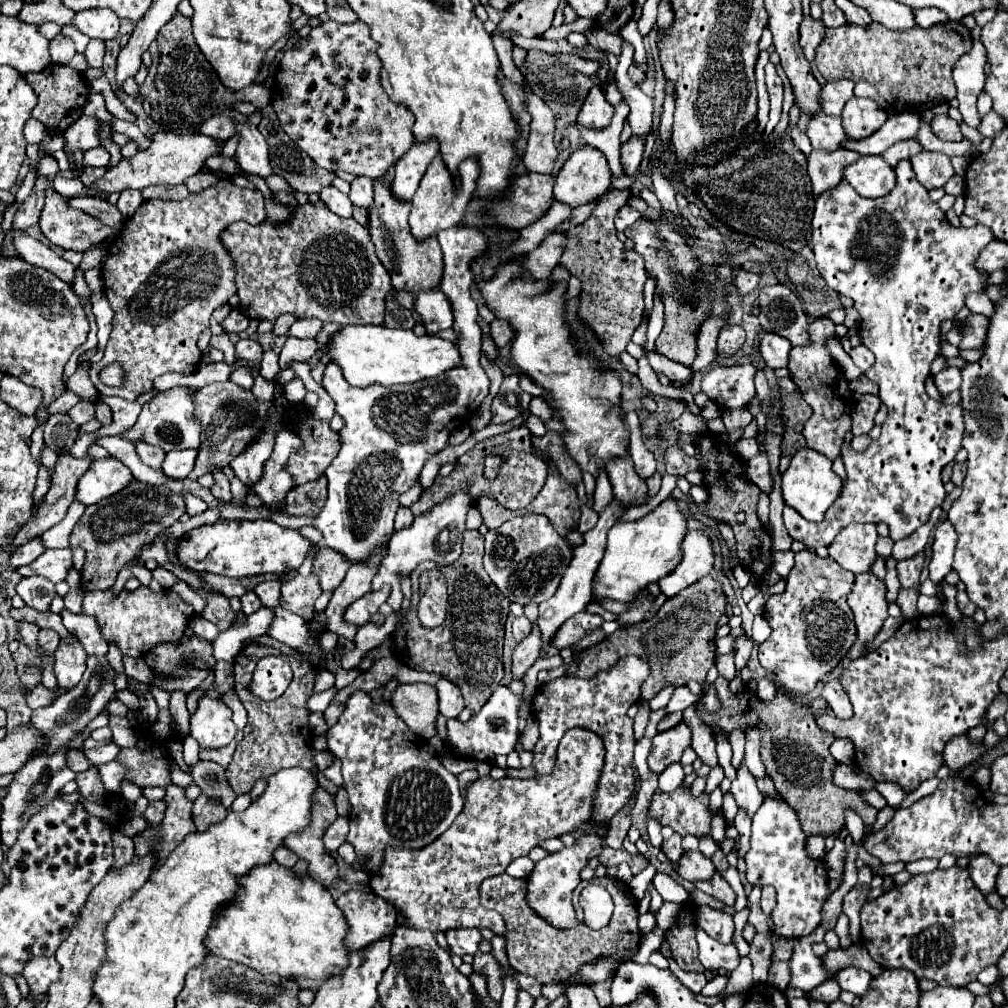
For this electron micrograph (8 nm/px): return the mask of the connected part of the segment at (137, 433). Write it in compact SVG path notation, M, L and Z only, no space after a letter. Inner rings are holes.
M173 387L149 403L143 405L143 411L137 419L137 423L123 431L123 439L137 443L137 439L145 439L149 445L157 445L165 451L171 449L197 449L201 445L201 421L193 415L193 403L191 403L193 389L189 387Z

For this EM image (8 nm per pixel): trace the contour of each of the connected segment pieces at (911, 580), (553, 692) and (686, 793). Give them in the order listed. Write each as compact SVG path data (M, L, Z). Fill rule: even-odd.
M925 553L913 555L913 559L903 559L901 563L897 563L901 587L917 587L919 585L919 575L921 575L923 563L925 563Z
M623 657L611 671L599 673L593 679L579 679L579 677L559 677L539 687L537 695L533 697L533 715L539 721L541 737L533 749L532 766L536 776L550 774L557 757L557 745L563 733L571 727L587 727L595 731L605 747L607 747L607 761L601 773L599 791L595 797L593 821L607 823L633 795L635 791L635 777L633 777L633 719L627 717L627 709L639 699L641 683L649 675L649 665L639 657Z
M681 783L671 793L663 793L659 789L655 791L649 805L647 821L655 819L661 825L673 827L673 831L681 837L695 835L697 839L701 839L705 835L711 835L711 821L715 815L721 815L721 819L725 819L721 809L709 809L709 793L701 793L695 797L691 793L691 787Z

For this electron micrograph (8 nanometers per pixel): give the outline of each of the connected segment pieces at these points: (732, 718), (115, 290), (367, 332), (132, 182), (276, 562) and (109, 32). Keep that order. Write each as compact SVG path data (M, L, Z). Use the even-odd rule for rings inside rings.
M717 677L715 689L723 707L719 713L713 715L703 713L703 723L719 725L725 733L731 733L733 729L745 731L751 725L761 727L765 731L761 743L761 759L779 795L799 813L805 835L821 837L837 835L845 825L847 809L853 809L859 817L863 819L869 817L869 821L875 823L877 817L875 807L871 807L857 791L843 789L833 783L833 771L839 763L829 753L829 747L837 737L817 727L811 707L801 705L793 697L785 695L785 691L777 691L777 697L773 701L761 701L757 695L749 691L733 695L729 691L729 681L725 677Z
M229 179L219 181L201 193L191 193L183 201L145 201L133 217L125 219L121 235L113 241L113 251L109 253L101 273L105 281L105 297L113 309L113 331L107 343L107 351L99 363L93 363L89 377L101 395L115 395L127 401L137 401L139 395L153 389L155 377L163 373L195 373L201 361L201 351L197 341L205 329L209 329L209 319L217 307L223 307L235 293L235 269L229 253L219 241L219 233L235 223L249 221L253 225L265 219L265 199L257 189L239 189ZM119 361L127 371L127 381L123 387L107 387L97 375L99 369L109 363Z
M347 325L329 345L331 361L343 369L345 379L353 387L367 387L371 383L383 383L387 387L395 383L415 383L463 365L455 343L435 335L417 337L411 329L389 329L385 325Z
M157 131L151 137L149 149L139 151L135 157L123 159L117 167L107 169L107 173L95 185L91 185L91 195L95 195L99 189L113 193L113 191L125 191L125 189L145 189L149 185L159 185L159 183L169 183L169 185L185 183L187 177L191 177L203 169L207 157L219 155L221 149L223 149L221 141L209 139L207 135L185 135L185 137L181 137L181 135Z
M217 521L213 525L203 525L189 535L177 547L177 555L183 565L195 571L209 571L229 577L251 577L267 573L285 573L299 569L307 555L317 551L317 545L303 537L299 531L281 527L273 521Z
M89 9L89 11L77 11L73 17L73 25L95 39L113 39L119 33L119 17L113 15L113 11L105 9Z

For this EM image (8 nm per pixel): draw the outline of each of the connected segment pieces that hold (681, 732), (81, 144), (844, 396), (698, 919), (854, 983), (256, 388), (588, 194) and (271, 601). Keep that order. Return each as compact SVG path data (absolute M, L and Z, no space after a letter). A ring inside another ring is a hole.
M685 721L661 731L653 737L653 749L649 755L649 769L661 773L669 763L679 761L683 751L691 745L691 729Z
M81 115L77 119L77 123L73 123L73 127L69 127L69 131L63 133L65 135L65 153L75 153L75 151L89 151L91 147L99 145L99 137L97 137L97 119Z
M827 317L815 319L809 325L809 333L811 333L811 345L793 347L791 357L789 357L789 371L793 373L793 381L799 385L801 393L805 395L805 401L813 407L813 415L805 423L803 435L805 435L809 449L819 451L821 455L825 455L829 459L837 459L841 455L843 435L845 435L845 431L851 429L849 383L825 347L825 339L835 333L835 325Z
M697 907L695 909L695 923L699 929L703 929L709 937L717 939L719 943L731 943L733 939L733 917L717 911L713 907Z
M845 967L841 971L835 973L841 989L845 991L851 991L853 995L857 997L863 997L871 991L871 981L873 981L873 975L869 975L867 971L863 969L857 969L857 967Z
M257 377L255 379L255 385L253 385L253 395L257 395L263 403L265 401L271 401L273 399L273 391L275 391L275 383L269 383L269 381L265 381L263 377Z
M581 145L563 163L553 195L569 207L585 205L611 187L611 169L603 151L591 145Z
M279 579L259 583L253 591L255 591L255 595L261 599L261 603L265 607L277 607L279 601L281 601L281 581Z

